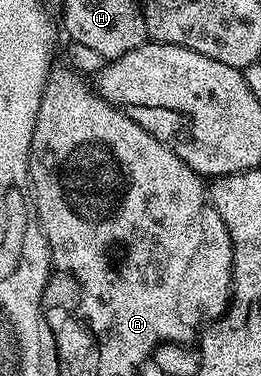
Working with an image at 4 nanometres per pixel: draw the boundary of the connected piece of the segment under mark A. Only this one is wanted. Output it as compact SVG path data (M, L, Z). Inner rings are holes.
M57 62L49 69L47 82L43 86L43 98L39 102L39 114L35 118L35 130L31 134L29 151L29 183L31 185L31 204L35 209L35 219L41 226L41 232L49 243L49 254L54 269L70 272L81 287L81 312L84 323L97 337L99 354L135 354L139 358L150 359L151 353L159 344L192 343L204 327L223 316L230 307L233 278L233 244L229 233L221 228L209 244L215 250L204 262L199 260L205 242L205 208L207 212L207 184L197 175L187 162L183 162L163 142L156 140L143 126L139 126L121 109L109 104L89 84L84 75L68 63Z

